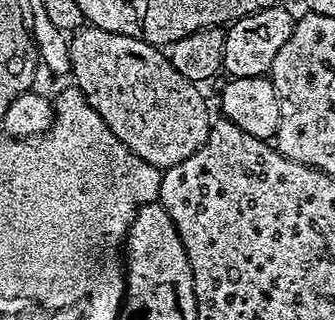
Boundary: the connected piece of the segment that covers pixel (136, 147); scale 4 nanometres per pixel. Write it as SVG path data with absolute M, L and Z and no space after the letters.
M86 24L81 30L73 31L68 49L73 81L88 100L89 106L132 153L163 170L186 160L203 146L212 125L208 104L198 91L201 89L182 76L159 47L132 36L120 36L116 32Z

